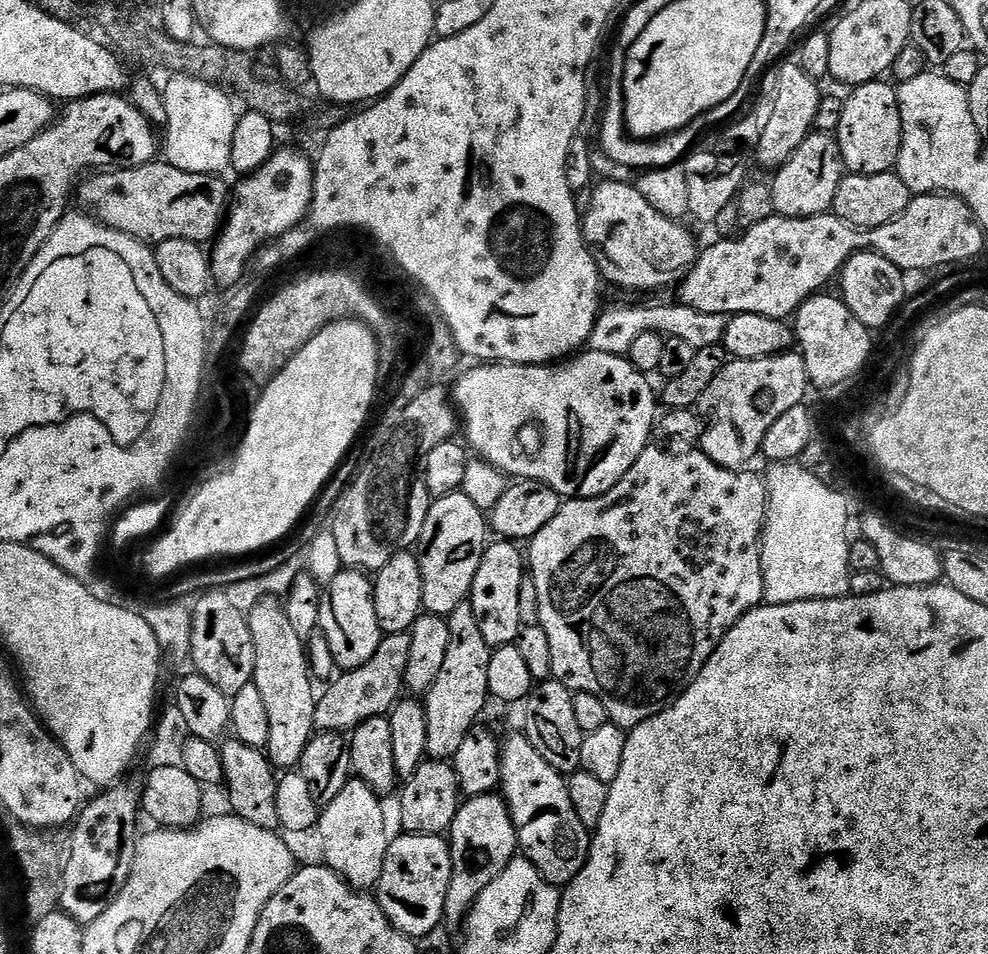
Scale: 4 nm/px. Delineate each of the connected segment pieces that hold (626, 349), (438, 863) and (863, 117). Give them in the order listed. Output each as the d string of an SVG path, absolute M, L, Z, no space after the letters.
M673 302L673 304L628 304L625 308L608 308L597 315L596 325L590 334L587 347L594 352L605 352L615 356L631 353L634 342L647 332L658 332L677 336L684 344L689 344L692 350L709 348L720 344L724 339L724 331L728 329L729 317L718 314L702 314L690 306Z
M400 834L386 854L378 885L380 909L405 936L428 936L444 920L446 896L452 881L452 849L443 835Z
M883 79L872 80L869 84L862 84L851 89L852 97L844 104L844 113L840 116L840 132L838 143L840 145L840 159L849 173L857 176L882 174L895 169L896 159L902 146L902 118L900 117L900 103L896 97L897 89L884 84Z

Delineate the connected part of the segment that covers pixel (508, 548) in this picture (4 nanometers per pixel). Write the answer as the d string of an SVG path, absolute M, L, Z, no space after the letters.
M492 542L484 551L482 566L472 583L470 605L472 616L476 619L479 639L484 640L493 649L503 644L516 644L522 631L520 615L520 595L526 590L526 556L515 543Z

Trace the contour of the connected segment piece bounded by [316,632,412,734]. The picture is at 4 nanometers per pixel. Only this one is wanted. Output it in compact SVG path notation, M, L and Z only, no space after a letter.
M393 632L385 635L381 639L378 650L374 658L370 658L365 664L358 664L349 667L349 672L345 676L337 675L335 679L327 685L328 688L323 693L319 693L316 701L316 727L321 732L343 732L351 733L362 722L366 722L375 716L388 716L395 709L402 696L404 688L404 675L406 666L410 662L410 642L411 635L408 632Z

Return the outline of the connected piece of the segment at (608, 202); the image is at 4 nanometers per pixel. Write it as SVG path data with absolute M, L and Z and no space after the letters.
M604 180L591 189L587 197L588 209L582 212L584 239L601 257L605 256L618 271L624 272L624 284L636 292L656 292L659 288L679 285L688 275L698 255L696 240L688 228L683 228L679 219L659 213L640 193L635 183L623 184L620 180Z

